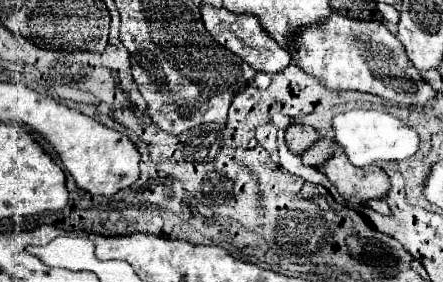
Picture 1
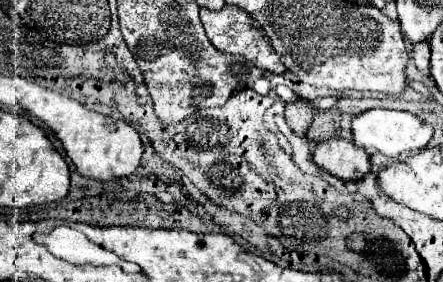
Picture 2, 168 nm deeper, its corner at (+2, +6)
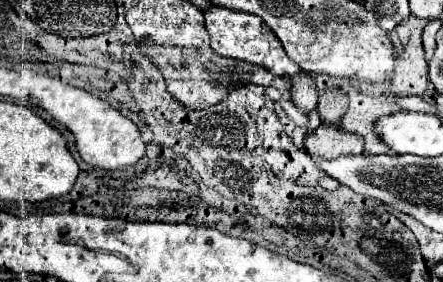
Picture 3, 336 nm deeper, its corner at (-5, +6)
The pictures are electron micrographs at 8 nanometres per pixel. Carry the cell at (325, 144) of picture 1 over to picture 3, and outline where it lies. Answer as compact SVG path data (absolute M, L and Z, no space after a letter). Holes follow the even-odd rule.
M337 88L325 90L321 94L319 106L317 106L321 122L323 124L331 124L331 126L339 126L341 118L347 112L347 104L349 104L349 98L345 94L341 94Z

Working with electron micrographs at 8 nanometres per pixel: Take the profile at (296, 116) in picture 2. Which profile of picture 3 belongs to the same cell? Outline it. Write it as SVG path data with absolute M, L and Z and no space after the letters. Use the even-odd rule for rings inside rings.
M299 72L291 76L291 100L293 104L303 112L309 114L317 108L317 88L313 82L313 76Z

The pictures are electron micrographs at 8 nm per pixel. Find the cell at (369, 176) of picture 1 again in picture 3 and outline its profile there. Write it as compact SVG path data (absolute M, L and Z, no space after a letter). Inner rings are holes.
M321 124L315 132L307 132L305 150L311 154L313 160L315 158L335 160L339 156L361 156L363 138L339 126Z

